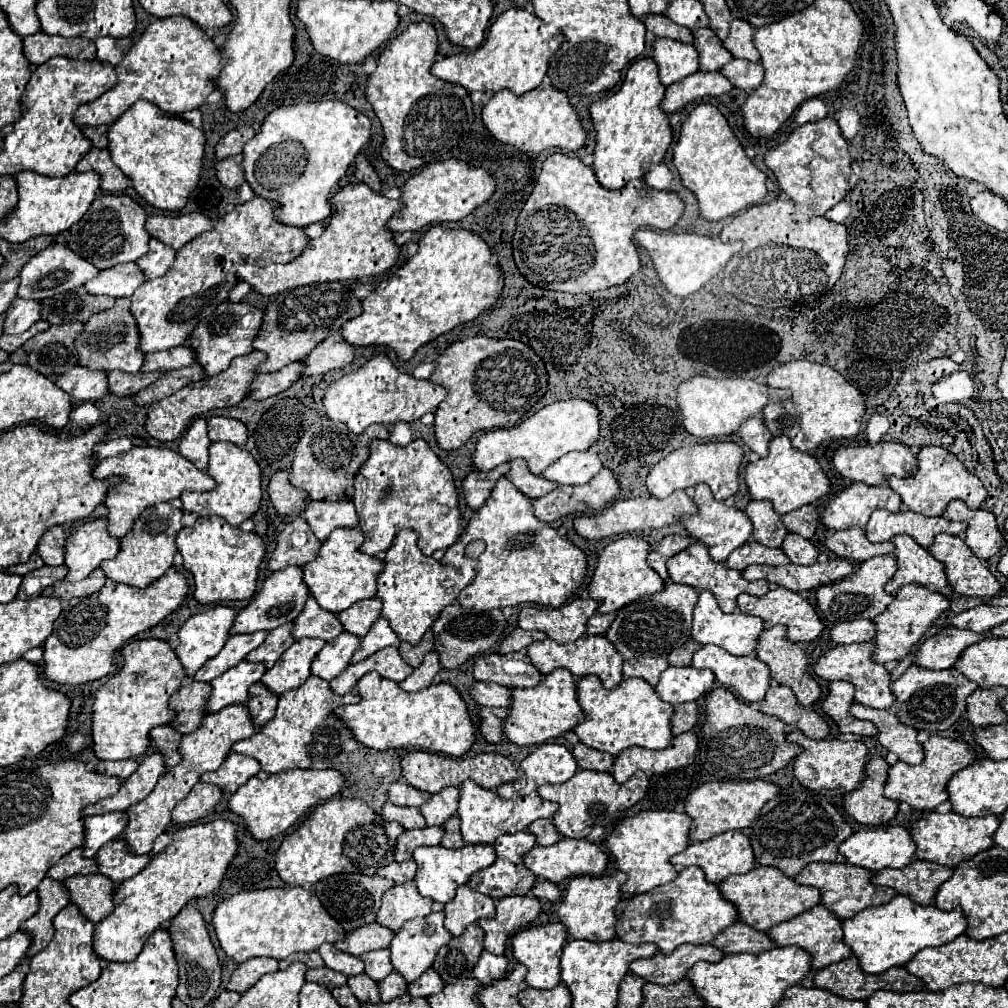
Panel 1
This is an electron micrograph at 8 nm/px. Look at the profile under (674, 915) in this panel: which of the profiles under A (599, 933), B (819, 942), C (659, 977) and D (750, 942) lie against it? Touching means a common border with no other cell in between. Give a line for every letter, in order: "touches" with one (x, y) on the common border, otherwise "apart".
A: touches (617, 916)
B: apart
C: touches (682, 944)
D: touches (723, 930)

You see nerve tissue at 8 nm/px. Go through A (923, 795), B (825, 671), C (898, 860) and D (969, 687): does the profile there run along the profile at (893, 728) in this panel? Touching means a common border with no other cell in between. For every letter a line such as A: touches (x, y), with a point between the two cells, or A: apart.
A: touches (920, 762)
B: touches (871, 706)
C: apart
D: touches (902, 722)

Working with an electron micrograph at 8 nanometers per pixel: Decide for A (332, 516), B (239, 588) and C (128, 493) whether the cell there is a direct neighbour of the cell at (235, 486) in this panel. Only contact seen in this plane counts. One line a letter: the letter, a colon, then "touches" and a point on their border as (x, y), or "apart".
A: apart
B: touches (223, 518)
C: touches (202, 491)

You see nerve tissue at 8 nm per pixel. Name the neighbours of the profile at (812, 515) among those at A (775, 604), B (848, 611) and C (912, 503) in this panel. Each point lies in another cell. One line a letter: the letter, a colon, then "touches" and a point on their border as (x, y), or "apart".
A: apart
B: apart
C: apart

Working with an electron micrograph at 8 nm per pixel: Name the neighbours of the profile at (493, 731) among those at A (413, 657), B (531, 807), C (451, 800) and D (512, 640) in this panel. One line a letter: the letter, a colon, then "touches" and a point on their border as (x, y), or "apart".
A: apart
B: apart
C: apart
D: apart

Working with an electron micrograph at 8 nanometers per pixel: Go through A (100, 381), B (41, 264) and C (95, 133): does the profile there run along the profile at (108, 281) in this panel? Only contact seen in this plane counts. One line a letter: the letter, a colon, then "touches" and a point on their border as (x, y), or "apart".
A: apart
B: touches (92, 278)
C: apart

